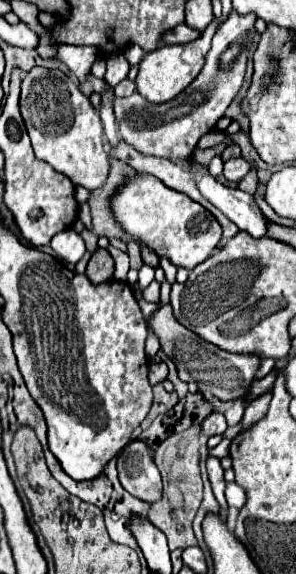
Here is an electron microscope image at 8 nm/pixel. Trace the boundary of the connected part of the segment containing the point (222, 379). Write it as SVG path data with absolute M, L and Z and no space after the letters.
M159 306L159 310L153 314L151 328L159 336L161 350L175 362L179 378L183 382L195 382L201 394L211 394L227 402L241 398L251 388L255 374L261 366L261 358L257 358L257 354L233 354L213 346L211 342L205 342L173 318L171 306Z

